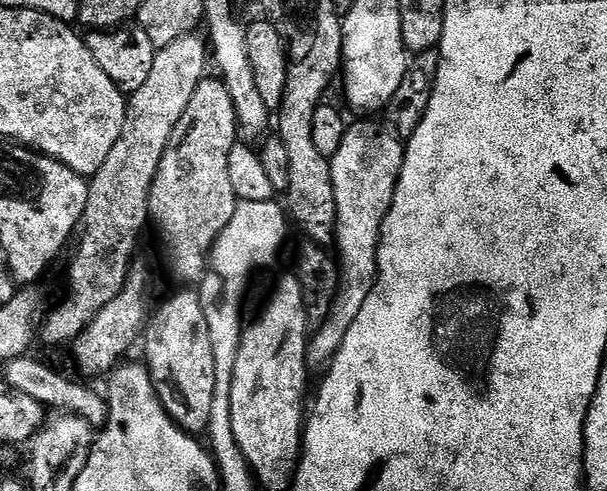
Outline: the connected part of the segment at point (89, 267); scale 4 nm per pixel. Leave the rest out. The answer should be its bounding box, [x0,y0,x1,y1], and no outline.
[40,33,208,347]

